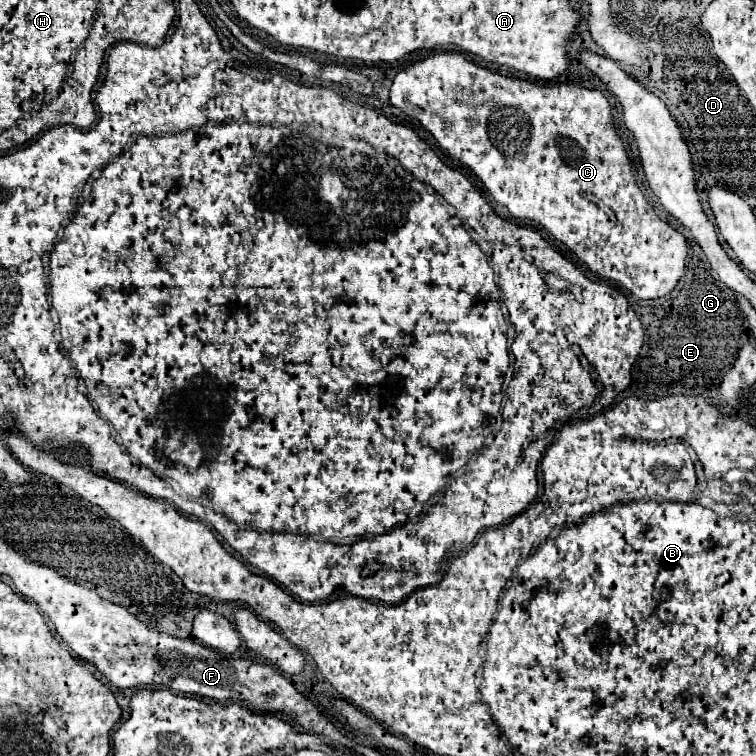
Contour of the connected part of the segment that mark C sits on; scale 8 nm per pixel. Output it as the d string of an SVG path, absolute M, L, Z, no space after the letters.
M442 52L400 70L389 98L394 108L416 118L450 156L464 162L514 218L542 224L592 272L622 284L640 300L662 298L678 284L684 274L686 238L660 220L640 192L624 142L612 126L610 104L600 90L572 84L532 84L474 66L458 52Z

